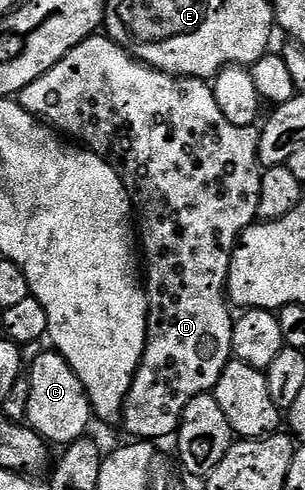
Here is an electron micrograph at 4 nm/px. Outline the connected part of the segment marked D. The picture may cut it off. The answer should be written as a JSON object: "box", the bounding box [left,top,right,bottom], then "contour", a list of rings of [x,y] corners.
{"box":[16,35,264,443],"contour":[[[95,35],[84,39],[84,43],[80,43],[72,51],[68,51],[68,55],[64,55],[64,59],[60,59],[60,63],[56,63],[56,67],[52,67],[52,71],[48,71],[40,79],[36,79],[32,83],[28,83],[28,87],[24,87],[20,92],[16,94],[16,100],[22,108],[26,109],[30,113],[34,114],[39,119],[45,119],[59,134],[65,135],[67,138],[73,139],[75,142],[81,143],[90,152],[102,157],[107,161],[111,167],[116,171],[116,175],[124,183],[126,192],[132,202],[133,212],[136,214],[136,225],[138,221],[138,233],[142,236],[142,245],[140,241],[140,249],[146,252],[146,265],[144,261],[144,288],[146,291],[146,298],[148,299],[148,323],[146,324],[146,350],[142,356],[142,362],[138,364],[138,370],[134,376],[134,382],[130,385],[130,390],[126,396],[126,402],[122,408],[122,419],[120,422],[121,428],[126,428],[131,433],[131,438],[141,439],[143,441],[149,441],[151,443],[158,443],[161,437],[173,438],[178,432],[178,424],[180,419],[184,415],[184,407],[188,407],[188,403],[192,403],[192,399],[196,399],[196,395],[201,393],[208,393],[214,390],[216,383],[220,379],[220,375],[224,371],[224,367],[232,360],[232,354],[234,348],[232,347],[232,331],[234,330],[235,318],[230,317],[232,312],[232,306],[226,296],[226,284],[228,283],[228,271],[230,270],[230,264],[232,263],[232,255],[234,254],[234,248],[238,245],[238,241],[242,238],[242,233],[249,225],[255,224],[258,217],[258,204],[260,203],[260,183],[262,182],[262,174],[264,172],[261,163],[258,161],[258,134],[259,130],[254,125],[248,127],[236,127],[236,123],[228,123],[228,119],[224,119],[224,114],[220,112],[220,107],[216,107],[216,99],[214,98],[213,88],[205,80],[196,77],[174,77],[171,73],[161,73],[159,69],[153,69],[151,65],[146,65],[142,61],[137,61],[130,53],[125,53],[116,44],[115,41],[111,41],[109,37],[105,35]]]}

